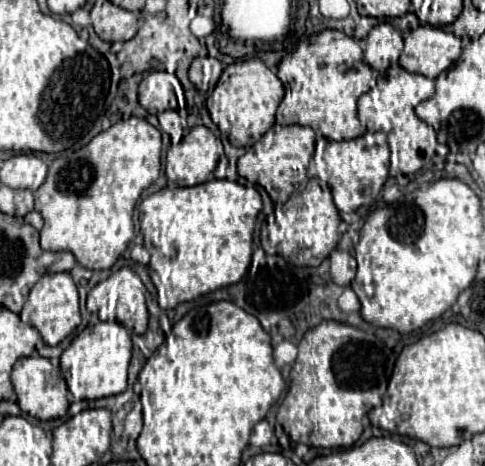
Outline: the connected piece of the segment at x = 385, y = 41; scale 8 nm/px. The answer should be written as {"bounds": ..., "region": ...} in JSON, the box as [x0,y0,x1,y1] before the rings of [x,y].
{"bounds":[365,24,403,72],"region":[[[377,24],[375,28],[371,28],[367,36],[365,62],[373,70],[383,72],[397,62],[401,50],[403,50],[403,38],[399,30],[395,30],[391,24]]]}

